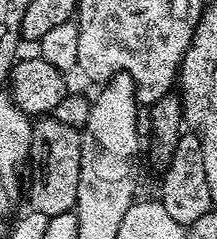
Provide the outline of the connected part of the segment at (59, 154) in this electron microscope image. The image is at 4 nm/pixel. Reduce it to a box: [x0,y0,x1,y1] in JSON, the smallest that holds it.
[26,115,82,218]

